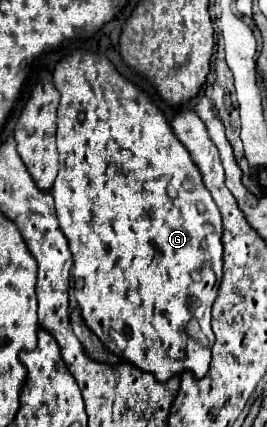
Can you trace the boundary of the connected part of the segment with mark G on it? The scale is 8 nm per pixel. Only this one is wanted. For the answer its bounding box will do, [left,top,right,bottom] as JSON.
[52,50,222,380]

